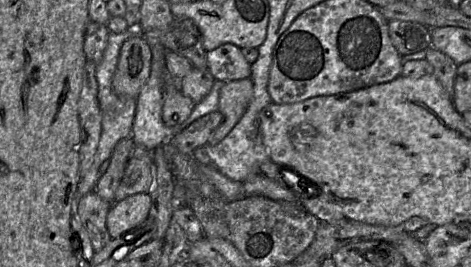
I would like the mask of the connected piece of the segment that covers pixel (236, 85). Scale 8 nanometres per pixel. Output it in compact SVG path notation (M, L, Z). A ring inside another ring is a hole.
M250 78L224 82L218 104L218 111L224 119L209 137L207 145L214 146L226 137L244 115L252 97L253 82Z

